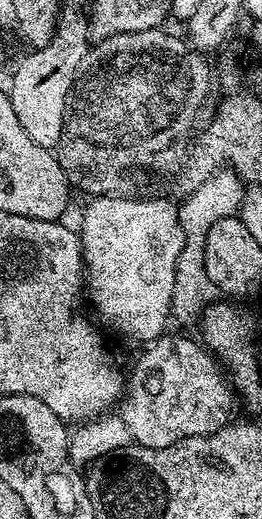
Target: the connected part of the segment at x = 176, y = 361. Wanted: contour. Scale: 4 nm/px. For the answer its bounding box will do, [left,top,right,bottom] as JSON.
[121,331,237,449]

